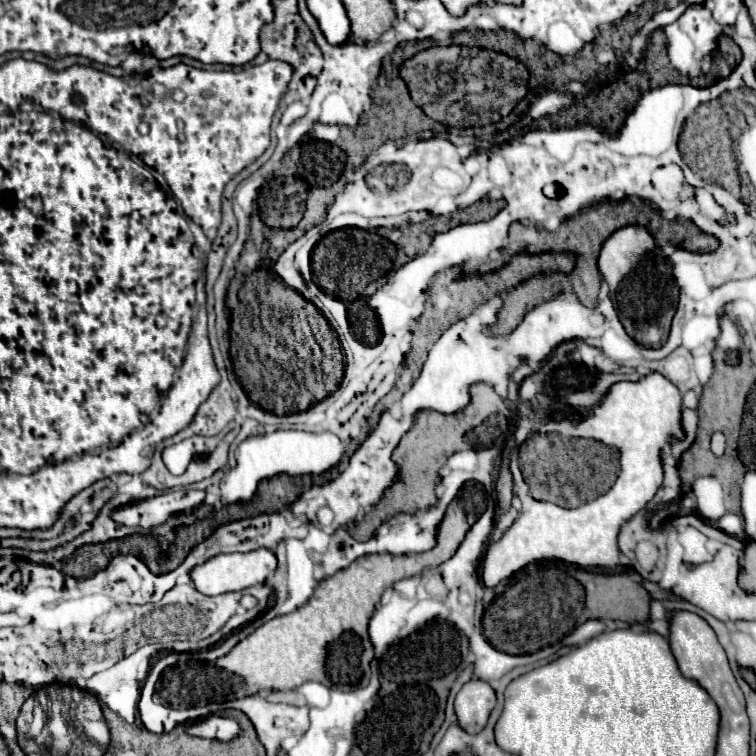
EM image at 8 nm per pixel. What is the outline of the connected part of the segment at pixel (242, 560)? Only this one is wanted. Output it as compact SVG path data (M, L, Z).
M256 549L256 551L248 551L248 553L220 553L212 559L208 559L202 565L196 565L190 571L190 577L196 585L196 589L204 595L220 595L220 593L228 593L228 591L240 591L246 589L250 585L258 585L264 583L266 577L276 569L276 557L270 549Z

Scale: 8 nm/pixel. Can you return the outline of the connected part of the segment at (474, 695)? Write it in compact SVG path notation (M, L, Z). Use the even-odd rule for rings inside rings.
M470 679L460 689L454 701L458 723L468 733L478 733L486 725L494 705L496 705L496 695L494 689L488 685L488 681Z

